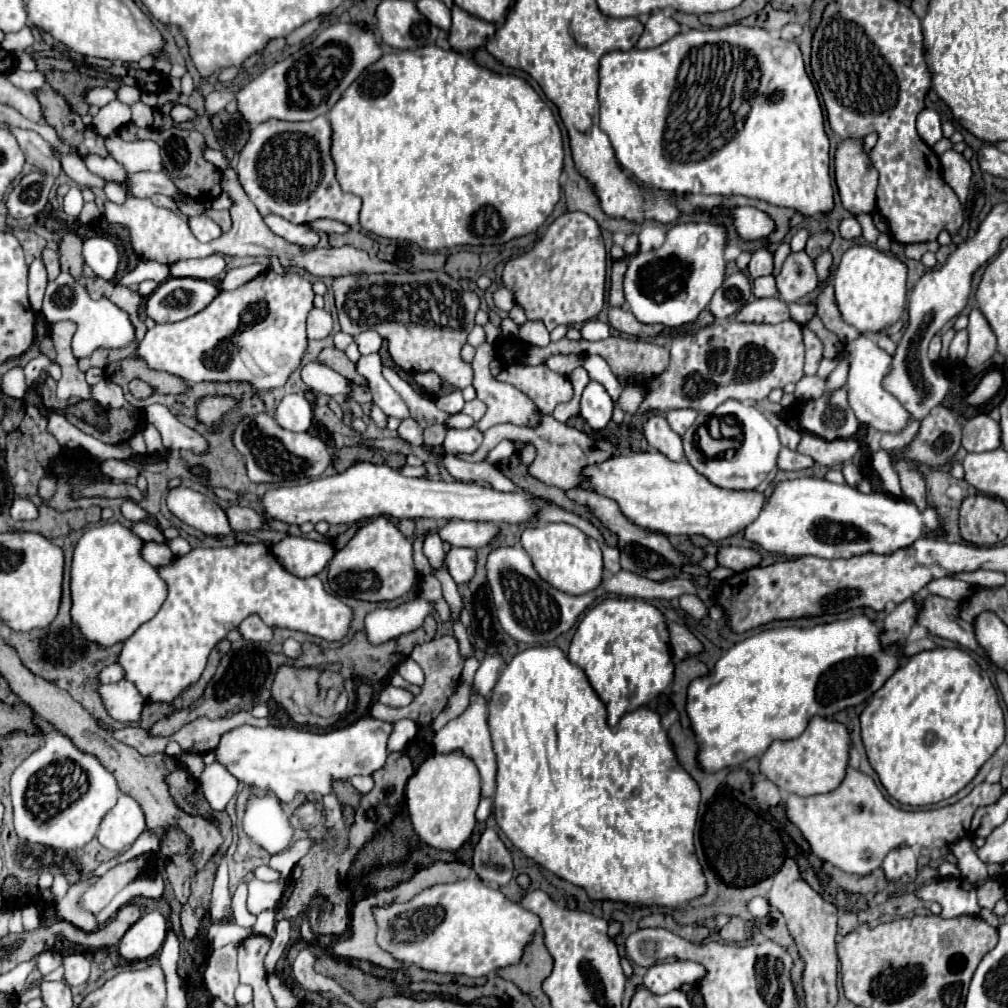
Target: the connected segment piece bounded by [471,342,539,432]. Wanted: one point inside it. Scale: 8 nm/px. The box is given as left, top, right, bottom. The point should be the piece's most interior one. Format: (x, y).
(505, 403)

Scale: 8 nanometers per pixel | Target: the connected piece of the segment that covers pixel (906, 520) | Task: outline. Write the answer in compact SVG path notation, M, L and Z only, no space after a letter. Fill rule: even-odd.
M795 478L775 484L759 518L743 528L745 540L759 544L767 552L785 554L789 558L807 556L807 554L819 558L853 558L865 552L891 554L897 548L905 548L913 544L917 538L927 536L929 532L939 532L939 534L943 532L941 522L931 506L923 514L917 510L917 506L911 500L895 500L893 496L885 496L881 492L863 494L847 484L833 484L821 478Z

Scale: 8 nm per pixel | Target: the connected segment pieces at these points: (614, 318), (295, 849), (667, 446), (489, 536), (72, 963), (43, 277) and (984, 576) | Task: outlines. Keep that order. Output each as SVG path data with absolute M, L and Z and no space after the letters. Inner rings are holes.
M611 308L609 310L609 324L613 328L617 328L619 332L625 332L625 334L631 334L631 336L639 336L639 338L645 338L645 336L657 336L663 326L661 324L643 324L639 322L629 308Z
M303 838L303 840L297 840L297 842L291 842L291 846L275 856L271 856L269 860L269 866L283 872L285 876L291 874L293 866L315 846L315 840L313 838Z
M649 416L645 420L645 438L649 446L665 454L673 462L681 462L685 458L683 454L683 440L679 434L675 434L667 420L663 416Z
M449 520L439 528L439 538L451 546L481 548L487 546L497 534L497 524L493 522L467 522Z
M71 952L63 958L63 966L65 966L65 982L69 986L81 986L87 982L89 978L89 956L81 954L81 952Z
M35 260L29 266L29 302L31 302L31 308L35 312L41 310L45 288L47 288L47 272L45 272L45 266L43 266L41 260Z
M973 570L973 572L963 572L957 578L969 582L973 586L983 586L983 588L995 588L995 586L1005 586L1007 584L1007 576L1003 572Z

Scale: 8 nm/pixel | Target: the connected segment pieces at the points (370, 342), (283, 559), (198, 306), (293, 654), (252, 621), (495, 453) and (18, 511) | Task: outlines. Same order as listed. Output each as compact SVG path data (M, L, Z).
M365 330L355 338L355 342L357 342L361 354L373 354L381 348L383 338L379 334L375 334L375 330Z
M287 536L279 540L271 546L271 552L275 554L275 558L279 558L279 564L287 572L299 578L319 574L335 554L333 546L327 542L315 542L297 536Z
M169 278L147 298L146 314L156 323L179 322L201 312L217 294L209 280Z
M285 640L283 642L283 654L287 656L287 658L291 658L291 660L295 660L295 658L299 658L299 654L301 654L301 644L297 642L297 640Z
M249 616L239 624L239 632L245 640L253 642L269 642L273 638L273 630L261 622L259 616Z
M503 440L503 442L499 442L493 450L489 450L489 454L487 454L487 462L491 462L491 464L497 464L497 462L501 462L501 460L507 460L509 456L513 456L515 454L515 448L513 448L513 442L509 442L509 440Z
M15 496L11 508L9 508L9 514L15 518L15 520L33 520L37 518L37 506L29 500L29 498L19 498Z

